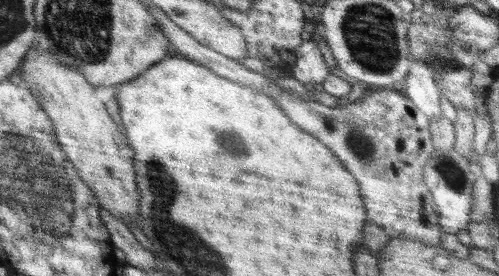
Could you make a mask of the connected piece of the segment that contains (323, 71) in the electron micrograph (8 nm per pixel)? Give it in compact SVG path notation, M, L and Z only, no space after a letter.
M303 40L292 55L292 76L303 86L307 83L322 83L330 74L329 66L316 42Z

